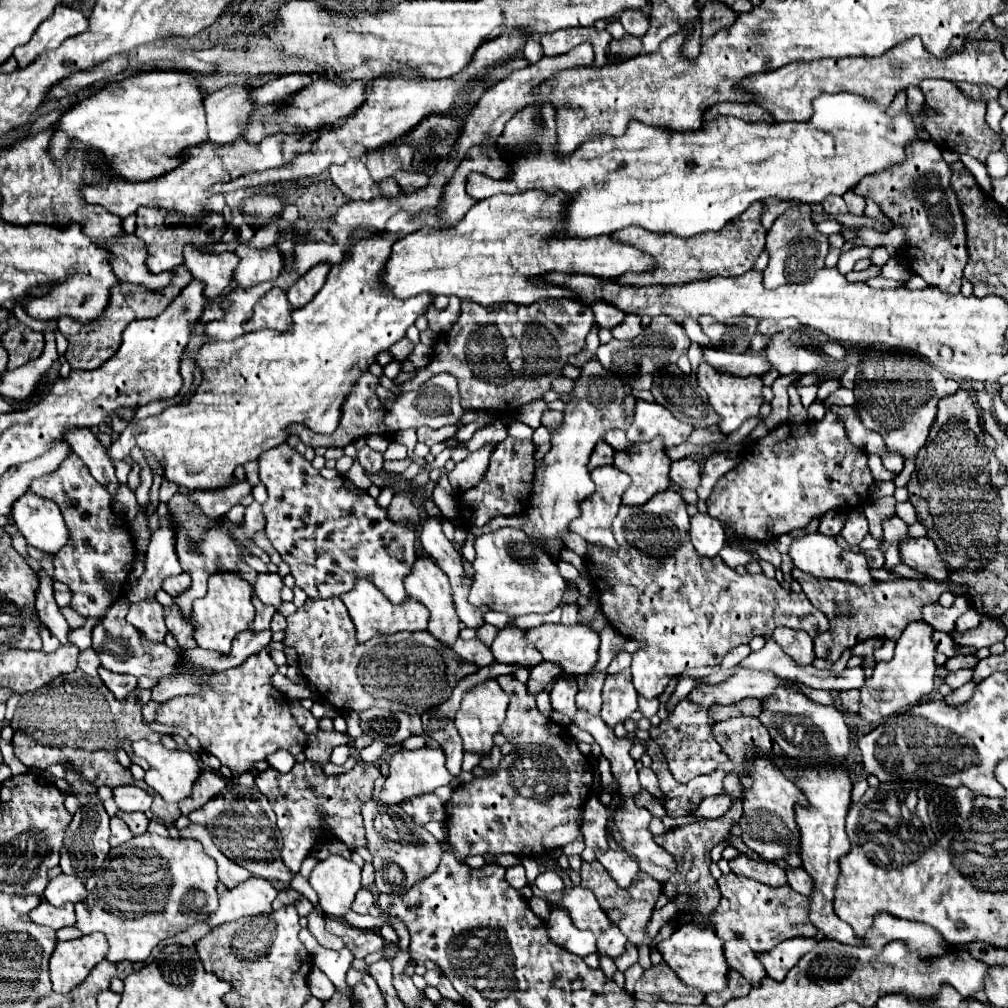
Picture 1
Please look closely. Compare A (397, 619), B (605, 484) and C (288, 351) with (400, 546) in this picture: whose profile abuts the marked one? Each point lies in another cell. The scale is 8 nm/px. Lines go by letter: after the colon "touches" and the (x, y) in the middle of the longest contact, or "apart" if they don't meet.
A: touches (376, 587)
B: apart
C: touches (271, 449)

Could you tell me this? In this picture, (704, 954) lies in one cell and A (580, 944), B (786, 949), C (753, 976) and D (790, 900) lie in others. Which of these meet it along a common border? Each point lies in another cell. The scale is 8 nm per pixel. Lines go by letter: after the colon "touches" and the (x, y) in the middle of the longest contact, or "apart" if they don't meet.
A: apart
B: apart
C: touches (725, 956)
D: touches (715, 932)

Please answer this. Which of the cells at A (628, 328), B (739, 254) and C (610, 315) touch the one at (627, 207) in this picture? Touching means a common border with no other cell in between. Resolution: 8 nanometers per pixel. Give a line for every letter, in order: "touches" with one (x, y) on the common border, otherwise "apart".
A: apart
B: touches (684, 236)
C: apart

